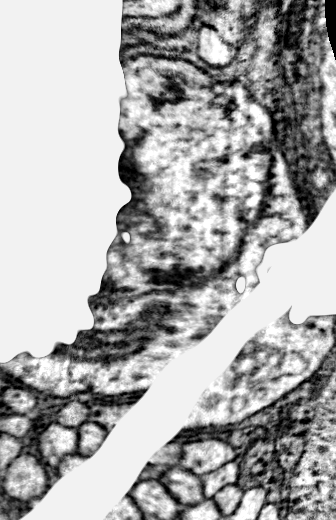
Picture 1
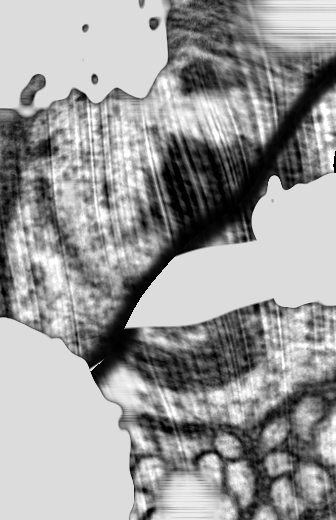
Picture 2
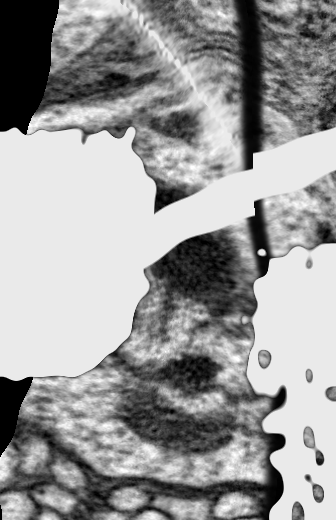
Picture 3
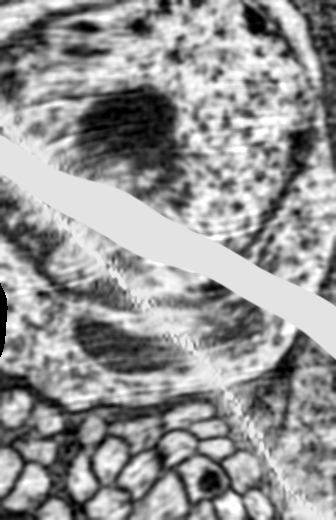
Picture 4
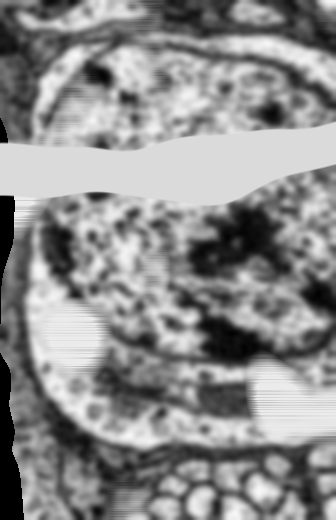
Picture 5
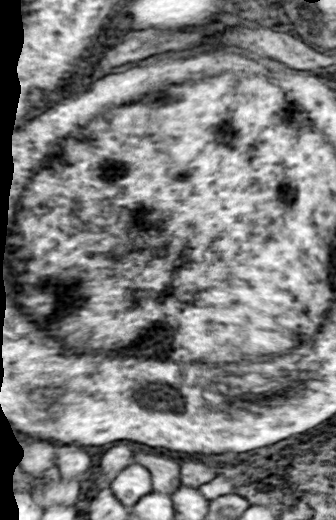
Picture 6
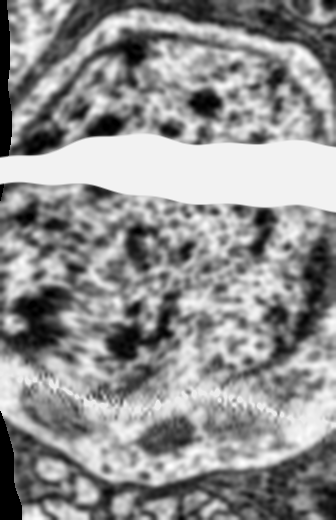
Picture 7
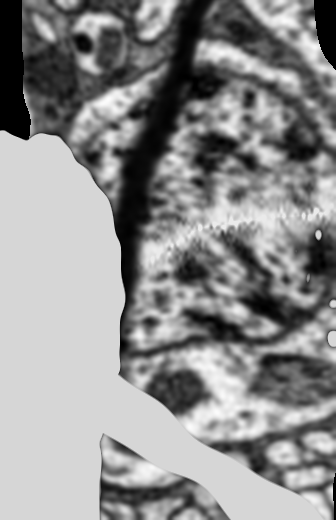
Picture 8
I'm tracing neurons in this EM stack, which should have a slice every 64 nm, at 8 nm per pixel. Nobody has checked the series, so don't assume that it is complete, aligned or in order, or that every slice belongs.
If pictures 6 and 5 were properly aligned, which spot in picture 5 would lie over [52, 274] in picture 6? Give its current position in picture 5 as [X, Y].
[333, 271]

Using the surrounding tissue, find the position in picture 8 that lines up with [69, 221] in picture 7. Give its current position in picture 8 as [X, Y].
[266, 194]

